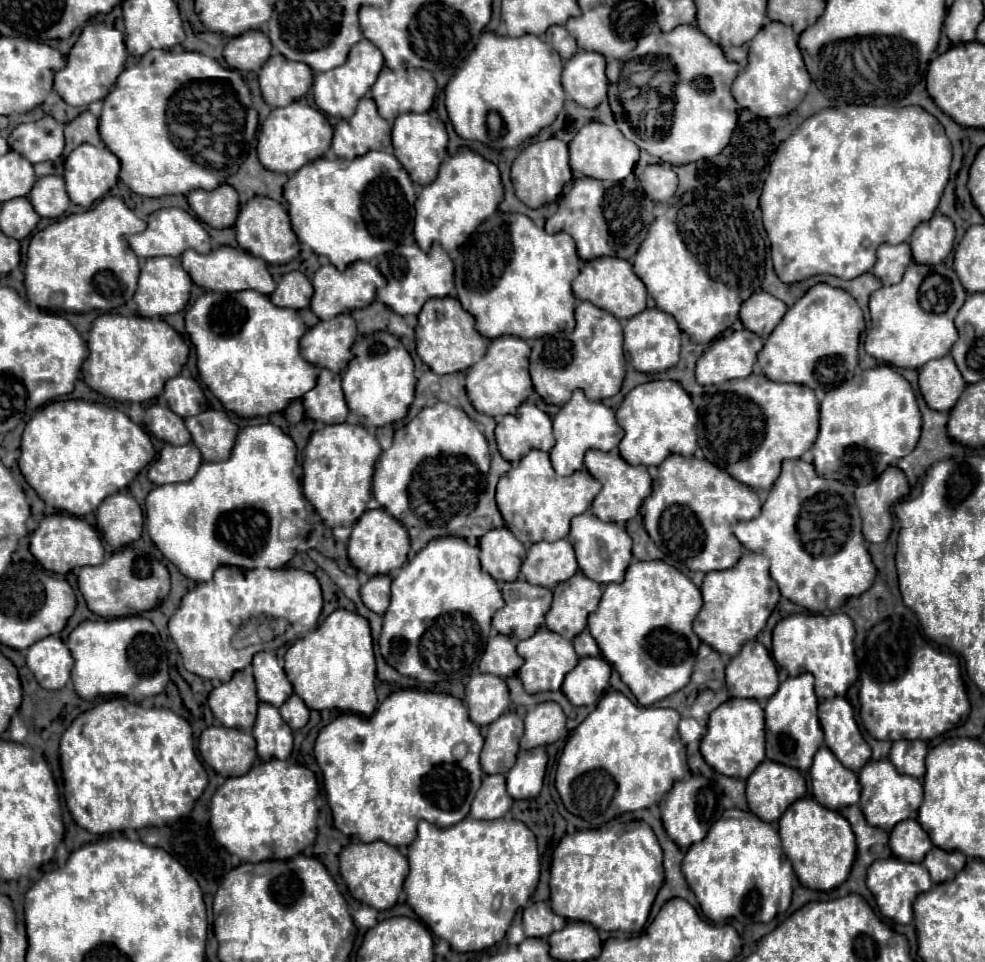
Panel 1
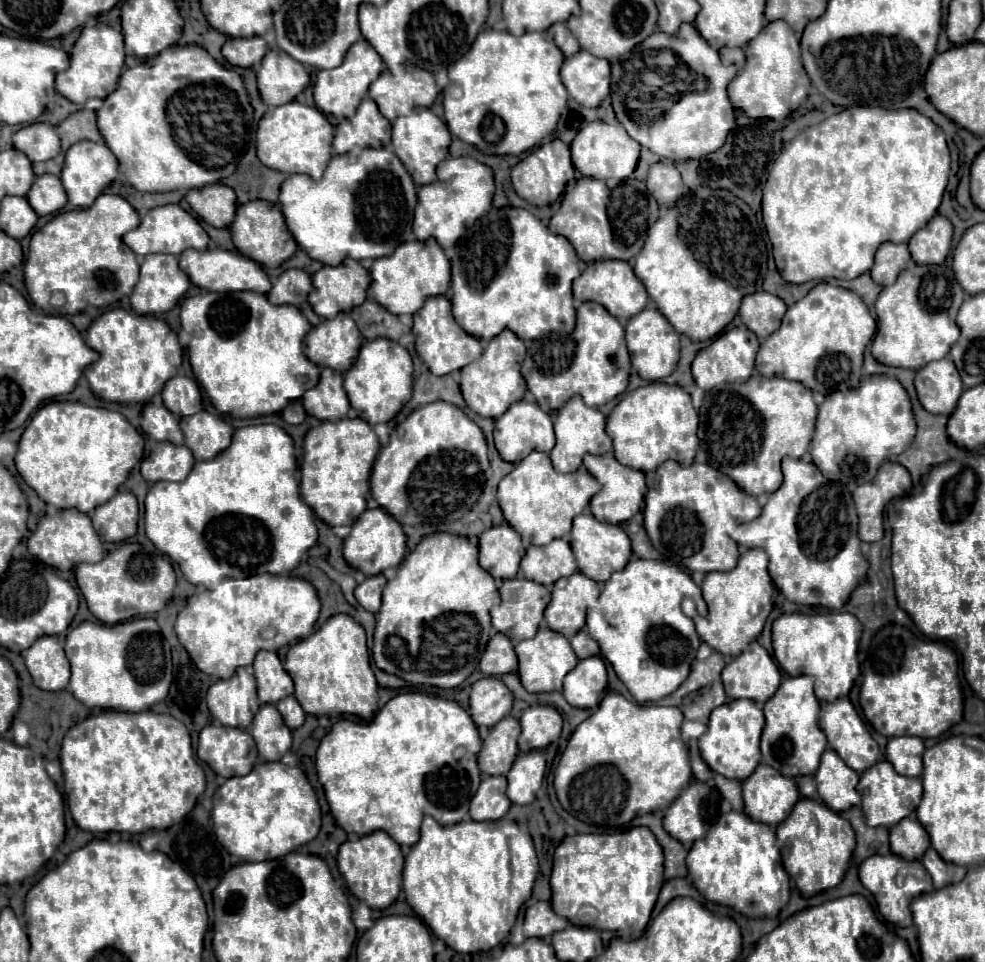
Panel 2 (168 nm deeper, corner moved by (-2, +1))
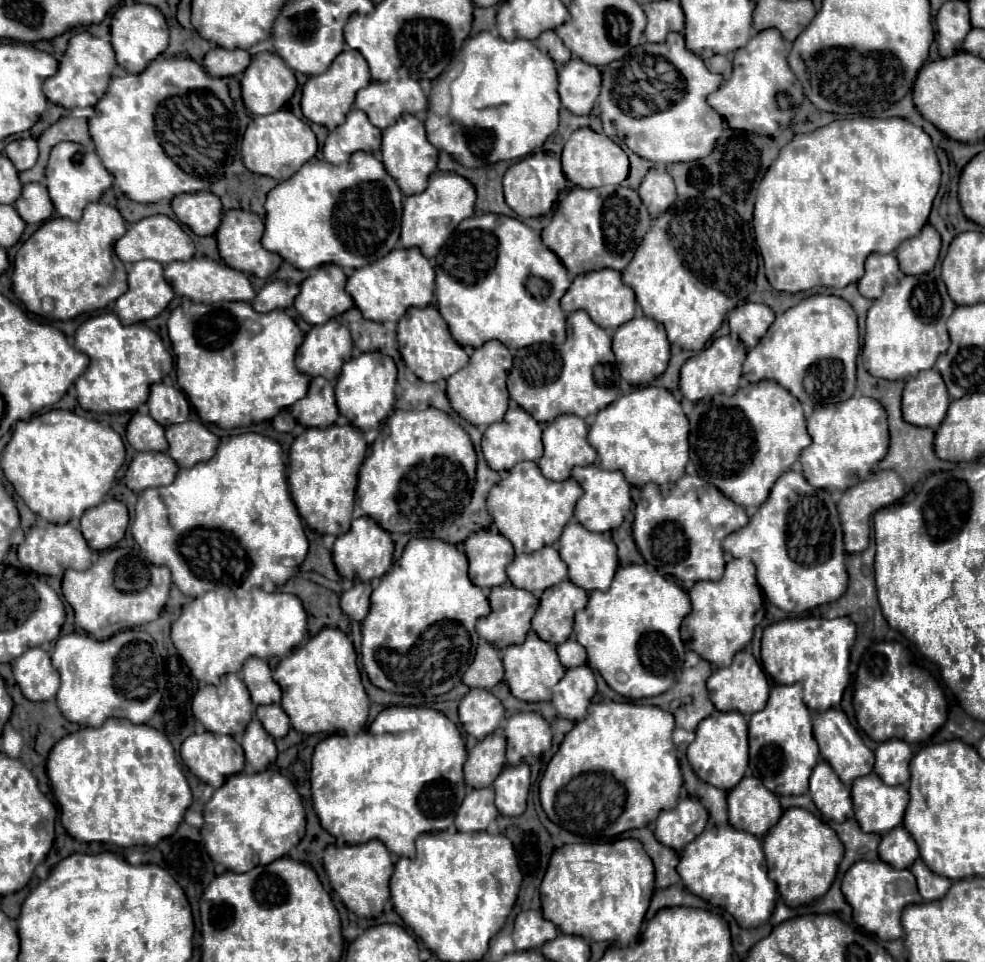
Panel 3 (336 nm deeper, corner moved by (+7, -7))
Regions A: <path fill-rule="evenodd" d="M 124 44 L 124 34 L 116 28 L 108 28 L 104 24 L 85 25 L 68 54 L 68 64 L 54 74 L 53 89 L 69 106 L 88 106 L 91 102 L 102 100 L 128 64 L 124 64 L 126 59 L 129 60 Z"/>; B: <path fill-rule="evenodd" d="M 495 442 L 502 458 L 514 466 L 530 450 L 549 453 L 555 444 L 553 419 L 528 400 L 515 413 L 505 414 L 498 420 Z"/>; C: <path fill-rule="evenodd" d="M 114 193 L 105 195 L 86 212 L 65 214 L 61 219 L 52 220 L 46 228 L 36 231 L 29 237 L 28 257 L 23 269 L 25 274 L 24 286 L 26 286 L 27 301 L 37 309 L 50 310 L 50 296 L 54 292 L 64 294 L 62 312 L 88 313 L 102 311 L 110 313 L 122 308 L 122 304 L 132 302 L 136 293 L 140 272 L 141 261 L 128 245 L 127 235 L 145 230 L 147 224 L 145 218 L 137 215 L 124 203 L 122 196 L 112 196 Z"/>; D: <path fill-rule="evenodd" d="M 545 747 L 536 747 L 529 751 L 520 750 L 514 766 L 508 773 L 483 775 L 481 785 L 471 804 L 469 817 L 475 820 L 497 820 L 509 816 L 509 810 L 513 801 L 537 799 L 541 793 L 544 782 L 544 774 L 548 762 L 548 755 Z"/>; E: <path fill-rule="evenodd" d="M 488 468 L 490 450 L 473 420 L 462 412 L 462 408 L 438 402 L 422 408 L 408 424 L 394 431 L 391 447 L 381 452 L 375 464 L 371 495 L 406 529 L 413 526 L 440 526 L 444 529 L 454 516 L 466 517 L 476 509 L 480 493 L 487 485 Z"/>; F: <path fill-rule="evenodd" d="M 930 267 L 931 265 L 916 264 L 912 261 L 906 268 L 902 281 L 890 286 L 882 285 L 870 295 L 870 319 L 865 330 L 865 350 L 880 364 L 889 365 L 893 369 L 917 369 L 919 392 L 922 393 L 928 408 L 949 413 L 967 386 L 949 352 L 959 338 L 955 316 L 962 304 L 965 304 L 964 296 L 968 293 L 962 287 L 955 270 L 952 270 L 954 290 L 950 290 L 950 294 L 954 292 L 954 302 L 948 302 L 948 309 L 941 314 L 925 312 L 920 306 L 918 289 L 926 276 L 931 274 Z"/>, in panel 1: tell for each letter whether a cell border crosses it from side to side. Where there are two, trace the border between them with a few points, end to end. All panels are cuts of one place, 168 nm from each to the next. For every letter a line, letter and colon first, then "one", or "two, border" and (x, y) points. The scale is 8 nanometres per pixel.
A: one
B: one
C: one
D: two, border (505, 775), (506, 791), (513, 800)
E: one
F: two, border (948, 355), (931, 359), (917, 369)

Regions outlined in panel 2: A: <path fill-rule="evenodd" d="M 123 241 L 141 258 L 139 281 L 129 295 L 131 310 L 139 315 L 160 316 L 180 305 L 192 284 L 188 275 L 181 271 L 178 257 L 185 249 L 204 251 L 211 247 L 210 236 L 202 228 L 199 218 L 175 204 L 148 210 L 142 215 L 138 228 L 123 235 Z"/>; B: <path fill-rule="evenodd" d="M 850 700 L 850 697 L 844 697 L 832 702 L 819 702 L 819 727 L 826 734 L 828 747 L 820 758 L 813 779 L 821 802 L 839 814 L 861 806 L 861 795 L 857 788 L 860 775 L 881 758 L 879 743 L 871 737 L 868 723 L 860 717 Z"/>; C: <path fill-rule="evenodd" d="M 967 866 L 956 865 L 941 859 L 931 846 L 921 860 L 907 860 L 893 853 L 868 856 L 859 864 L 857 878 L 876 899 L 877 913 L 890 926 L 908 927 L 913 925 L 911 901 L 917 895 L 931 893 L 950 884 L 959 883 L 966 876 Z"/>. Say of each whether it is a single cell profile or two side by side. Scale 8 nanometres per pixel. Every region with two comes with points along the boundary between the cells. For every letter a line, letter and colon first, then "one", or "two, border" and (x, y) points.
A: two, border (178, 256), (170, 253), (151, 253), (140, 257)
B: two, border (828, 747), (844, 761), (860, 774)
C: two, border (921, 860), (920, 862), (927, 870), (931, 879), (933, 889)

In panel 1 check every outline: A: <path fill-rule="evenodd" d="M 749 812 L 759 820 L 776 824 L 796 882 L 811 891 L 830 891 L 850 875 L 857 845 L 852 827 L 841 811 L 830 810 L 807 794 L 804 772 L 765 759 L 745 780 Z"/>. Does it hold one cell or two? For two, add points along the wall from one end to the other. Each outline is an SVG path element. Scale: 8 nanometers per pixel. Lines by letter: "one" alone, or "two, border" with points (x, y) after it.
A: two, border (807, 796), (796, 799), (782, 813), (776, 823)

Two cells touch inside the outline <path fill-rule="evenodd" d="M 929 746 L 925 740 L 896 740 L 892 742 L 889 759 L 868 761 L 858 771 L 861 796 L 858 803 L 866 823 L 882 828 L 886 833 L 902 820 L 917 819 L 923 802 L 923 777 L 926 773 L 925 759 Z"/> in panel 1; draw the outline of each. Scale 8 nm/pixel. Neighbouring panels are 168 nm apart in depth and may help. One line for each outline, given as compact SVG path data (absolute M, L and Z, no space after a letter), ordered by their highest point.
M896 740L891 744L889 760L899 773L922 780L926 773L928 751L929 746L925 740Z
M889 759L868 761L858 771L857 776L861 786L858 805L869 826L882 828L889 833L896 824L902 823L902 820L917 819L923 802L922 780L899 773Z

